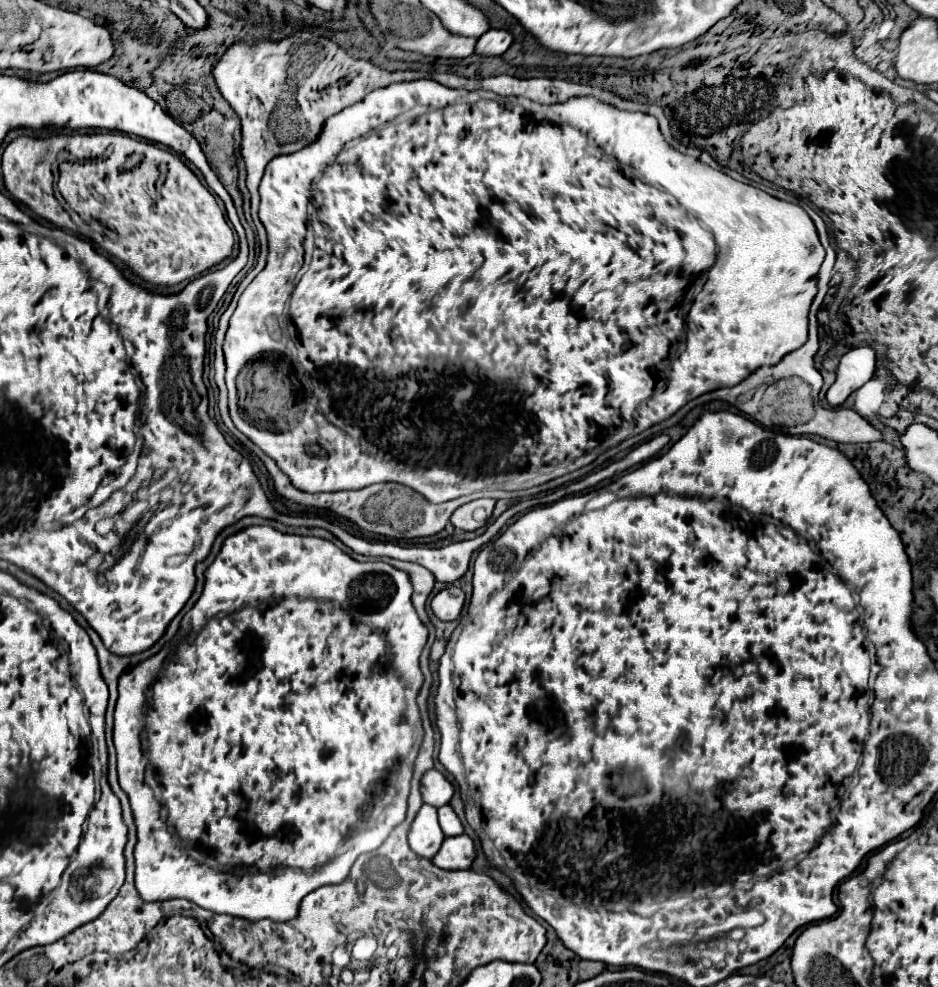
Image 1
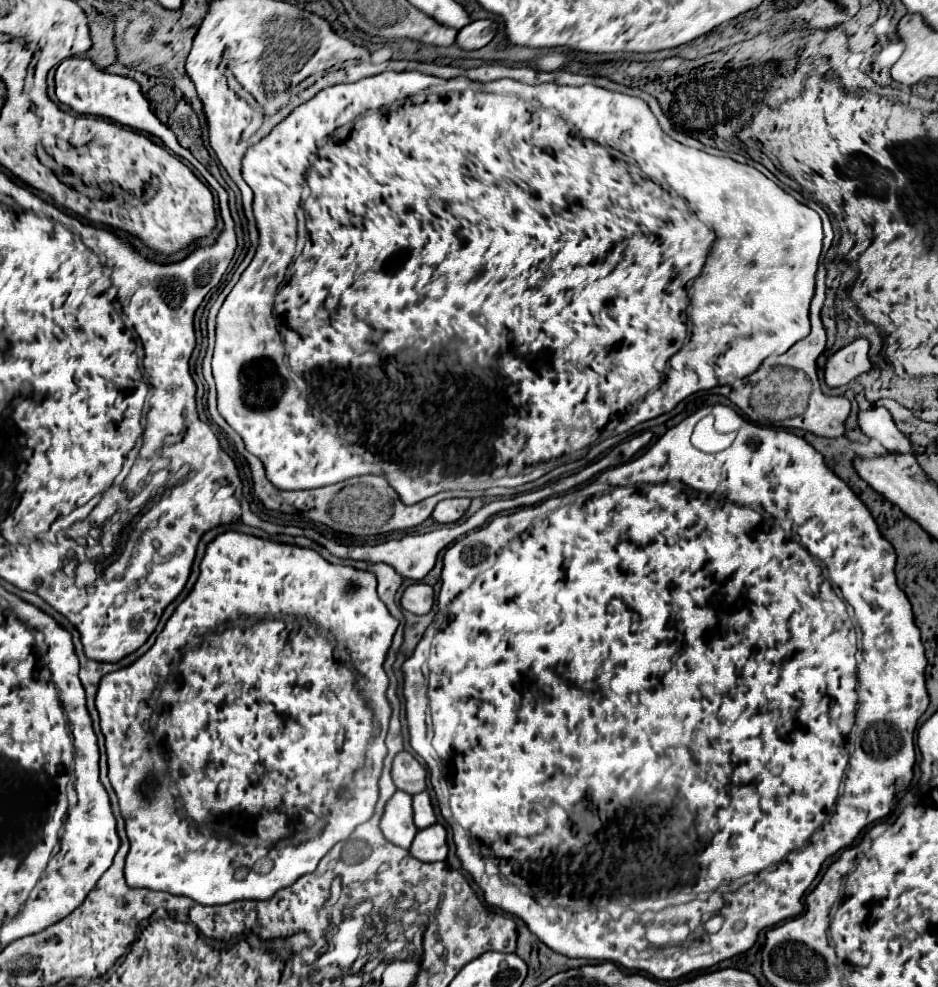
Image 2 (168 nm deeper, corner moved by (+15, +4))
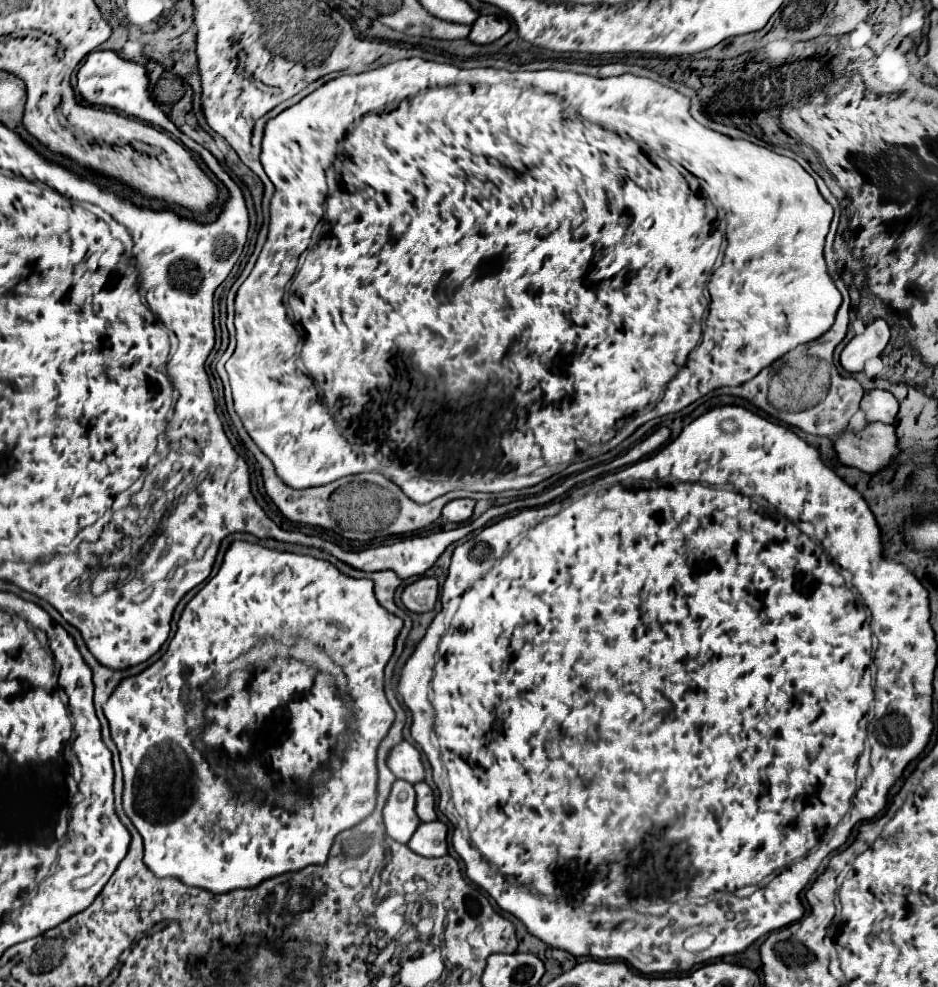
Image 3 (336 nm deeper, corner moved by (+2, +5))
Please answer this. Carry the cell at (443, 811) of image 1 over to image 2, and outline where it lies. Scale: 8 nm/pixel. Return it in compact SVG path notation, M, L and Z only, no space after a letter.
M428 792L416 794L412 808L414 808L414 822L416 822L418 828L428 828L428 826L436 824L436 814L434 814Z

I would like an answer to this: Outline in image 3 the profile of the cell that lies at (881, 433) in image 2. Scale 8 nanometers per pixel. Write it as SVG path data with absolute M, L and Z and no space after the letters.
M871 389L863 395L861 409L867 415L867 421L881 421L881 423L895 423L899 403L897 399L883 389Z

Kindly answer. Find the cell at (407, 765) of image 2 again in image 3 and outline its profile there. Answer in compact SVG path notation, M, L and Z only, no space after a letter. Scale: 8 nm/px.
M407 741L397 743L389 751L387 757L389 757L387 759L387 767L393 771L393 775L397 779L409 781L411 785L423 781L425 771L423 771L423 765L421 765L421 755L411 743L407 743Z

